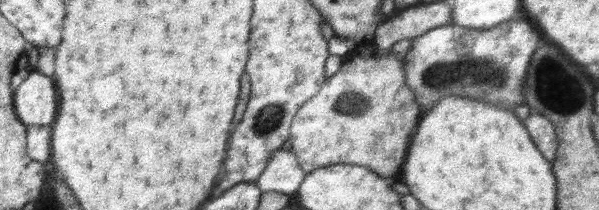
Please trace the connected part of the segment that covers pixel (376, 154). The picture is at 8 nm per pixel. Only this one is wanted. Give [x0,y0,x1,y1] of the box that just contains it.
[289,42,424,177]

